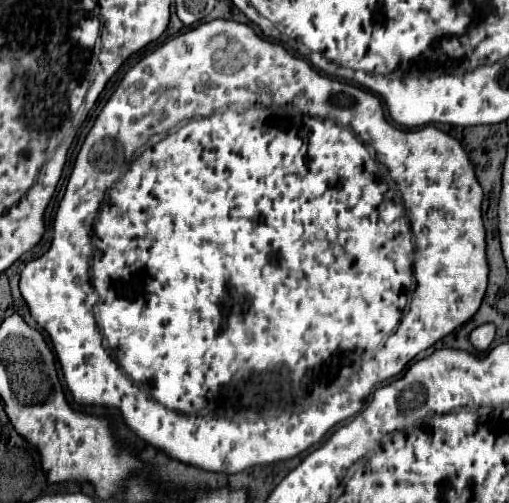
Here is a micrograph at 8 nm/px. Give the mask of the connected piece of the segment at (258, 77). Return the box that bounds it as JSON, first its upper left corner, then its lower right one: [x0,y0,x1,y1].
[20,19,490,475]

